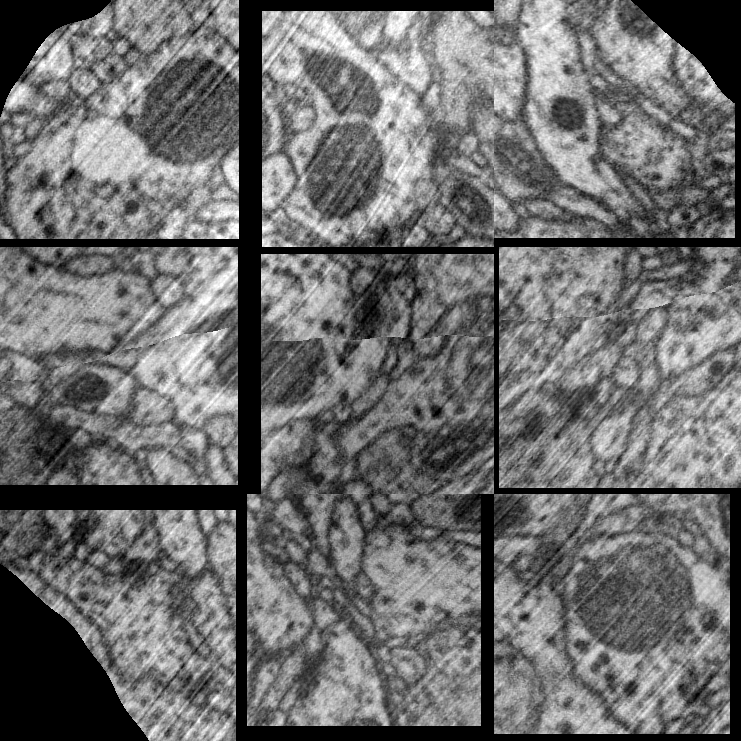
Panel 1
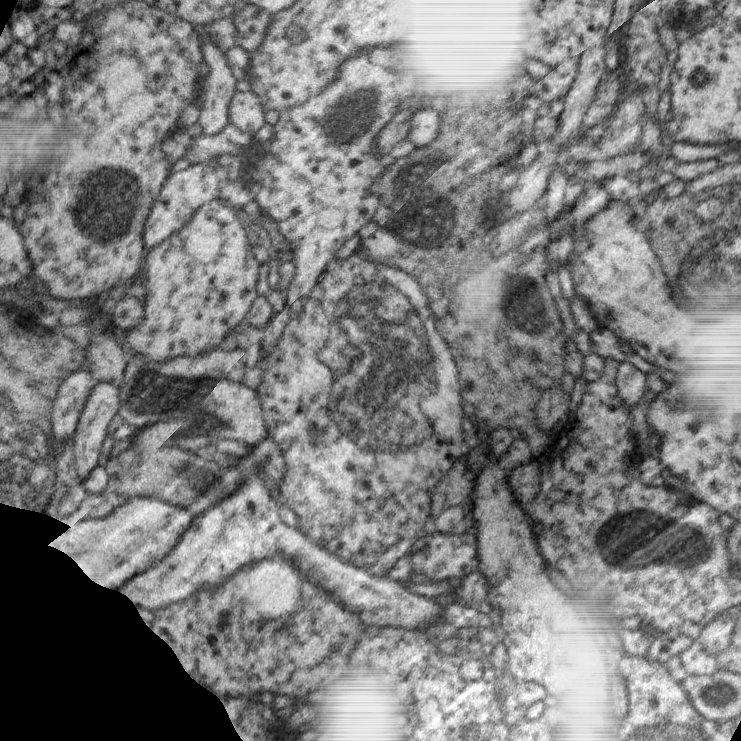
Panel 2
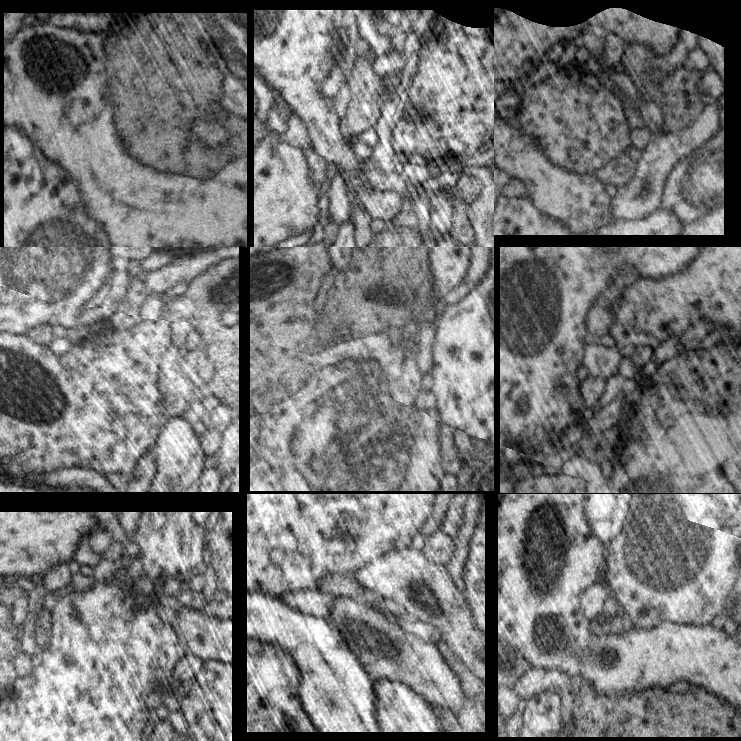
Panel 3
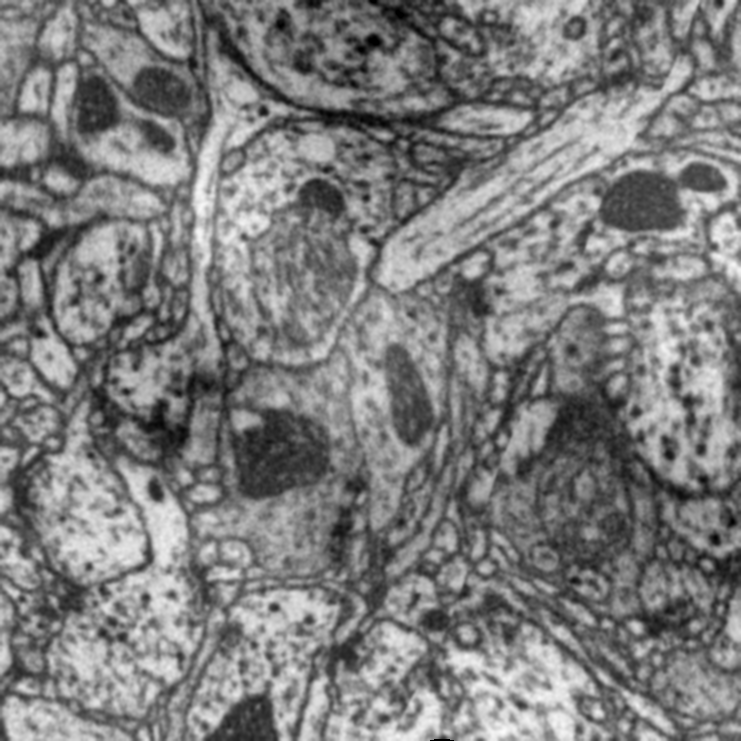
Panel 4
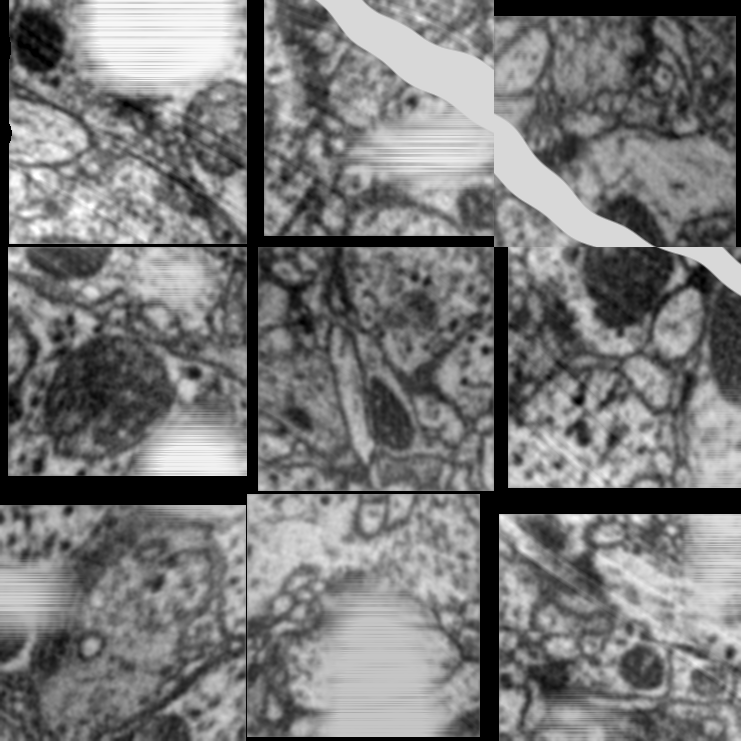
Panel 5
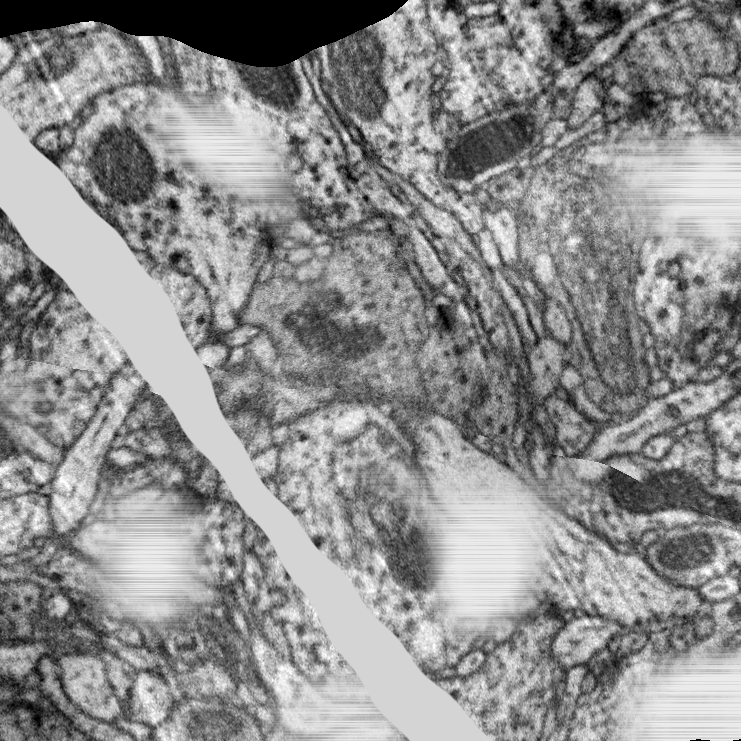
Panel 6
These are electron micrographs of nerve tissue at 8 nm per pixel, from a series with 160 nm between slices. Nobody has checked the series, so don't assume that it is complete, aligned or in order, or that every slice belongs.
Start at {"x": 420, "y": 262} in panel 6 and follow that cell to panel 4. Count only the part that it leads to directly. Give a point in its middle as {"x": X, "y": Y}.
{"x": 396, "y": 359}

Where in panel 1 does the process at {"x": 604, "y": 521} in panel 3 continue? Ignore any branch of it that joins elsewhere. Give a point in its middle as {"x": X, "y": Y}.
{"x": 274, "y": 178}

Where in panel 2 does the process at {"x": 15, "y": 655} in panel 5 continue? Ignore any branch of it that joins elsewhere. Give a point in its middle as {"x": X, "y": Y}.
{"x": 615, "y": 270}

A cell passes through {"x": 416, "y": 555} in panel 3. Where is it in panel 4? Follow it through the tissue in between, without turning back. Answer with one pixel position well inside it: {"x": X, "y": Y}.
{"x": 108, "y": 126}

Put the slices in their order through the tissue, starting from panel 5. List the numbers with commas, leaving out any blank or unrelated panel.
5, 1, 3, 2, 4, 6

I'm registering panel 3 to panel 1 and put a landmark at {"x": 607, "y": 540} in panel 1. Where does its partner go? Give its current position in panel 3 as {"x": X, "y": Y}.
{"x": 95, "y": 297}

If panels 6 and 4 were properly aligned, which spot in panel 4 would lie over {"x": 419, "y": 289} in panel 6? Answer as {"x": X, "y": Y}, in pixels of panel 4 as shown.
{"x": 357, "y": 502}

